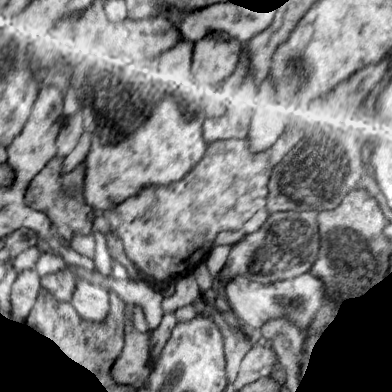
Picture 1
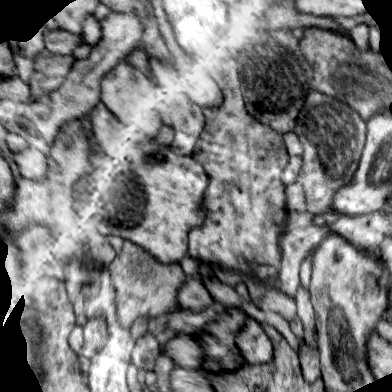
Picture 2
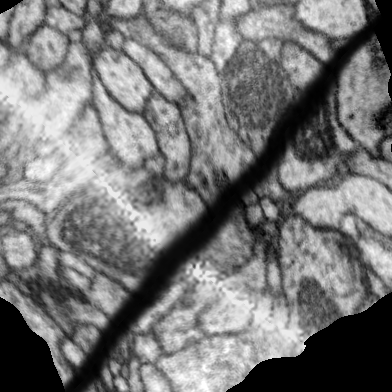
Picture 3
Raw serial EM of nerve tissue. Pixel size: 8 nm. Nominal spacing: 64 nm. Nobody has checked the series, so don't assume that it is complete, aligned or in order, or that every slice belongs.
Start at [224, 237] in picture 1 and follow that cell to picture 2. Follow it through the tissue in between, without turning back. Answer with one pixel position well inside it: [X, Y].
[291, 173]

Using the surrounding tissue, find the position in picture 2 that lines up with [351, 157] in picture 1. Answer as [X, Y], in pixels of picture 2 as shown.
[277, 35]

